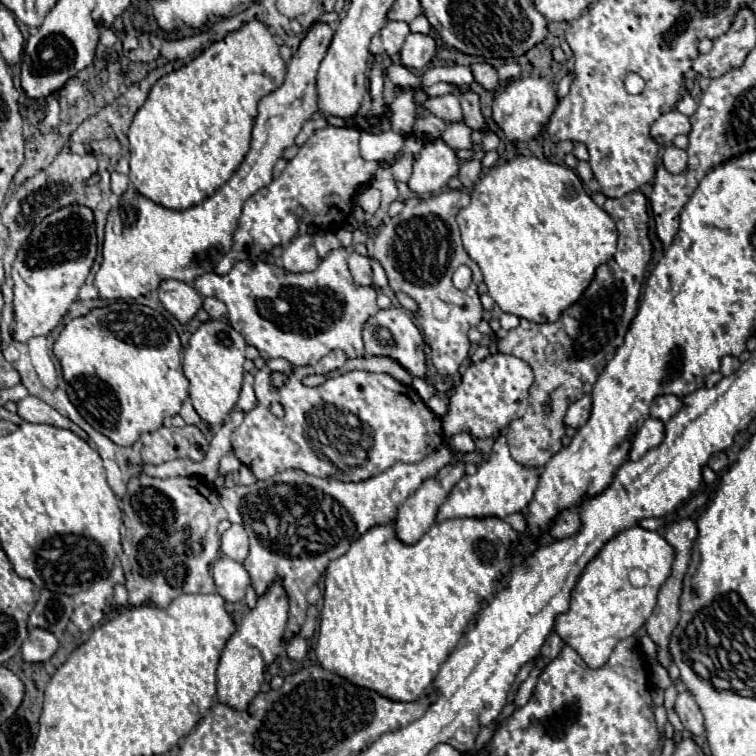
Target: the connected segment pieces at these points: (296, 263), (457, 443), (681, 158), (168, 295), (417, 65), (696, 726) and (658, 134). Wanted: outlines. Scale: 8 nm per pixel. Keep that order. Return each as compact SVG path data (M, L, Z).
M312 233L296 235L294 241L282 253L282 267L292 273L314 271L318 267L318 263L320 263L320 257L316 253Z
M464 431L452 437L452 447L458 449L458 451L462 451L462 453L472 453L476 451L475 440Z
M672 145L666 147L666 151L664 151L666 171L670 171L672 175L678 175L686 169L686 161L688 161L688 155L686 155L684 149L678 149L678 147L672 147Z
M162 281L158 285L158 297L164 309L174 315L180 323L188 323L202 307L202 297L194 287L184 281Z
M410 33L400 49L400 61L408 69L424 69L436 53L436 41L430 35Z
M680 693L676 699L676 713L680 715L682 725L694 733L694 735L702 735L704 733L704 717L700 713L698 703L694 701L694 697L690 693Z
M670 111L662 115L654 125L652 125L652 137L660 145L668 145L676 135L688 135L690 133L690 121L686 115L680 111Z

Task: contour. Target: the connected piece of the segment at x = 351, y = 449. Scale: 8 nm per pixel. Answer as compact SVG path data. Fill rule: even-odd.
M330 351L326 357L322 357L314 367L298 367L290 373L290 363L286 359L268 359L262 369L256 373L254 391L258 397L258 405L244 415L242 425L232 433L232 449L234 455L250 467L250 471L256 475L256 479L268 479L284 469L302 469L308 475L314 477L334 477L338 481L364 481L370 479L394 463L418 463L432 451L436 451L442 445L444 431L442 421L438 415L430 413L430 409L424 405L424 401L418 397L418 393L412 387L406 387L398 383L394 377L384 373L368 373L368 371L350 371L340 377L328 379L320 387L306 387L302 379L310 373L328 375L336 369L340 369L346 363L344 351ZM276 369L286 369L290 373L290 379L284 387L276 389L270 385L270 373ZM270 403L282 403L286 415L278 419L270 413Z

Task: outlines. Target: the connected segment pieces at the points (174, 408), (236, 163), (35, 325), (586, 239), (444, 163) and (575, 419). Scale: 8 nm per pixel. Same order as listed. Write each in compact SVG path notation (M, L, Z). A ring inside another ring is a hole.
M128 301L96 307L88 315L68 321L54 341L54 355L62 365L68 399L96 431L122 447L136 443L146 431L156 431L164 417L180 411L182 401L188 397L188 379L182 373L180 349L176 329L162 313Z
M248 21L204 49L194 61L170 75L164 75L152 87L146 103L138 109L128 129L130 144L130 181L148 199L168 209L188 209L210 197L222 187L244 161L248 153L258 101L278 89L286 75L286 63L270 29L260 21Z
M68 205L34 227L28 241L18 251L12 265L13 297L16 311L14 339L26 343L30 337L48 335L66 315L72 301L78 299L78 289L86 281L98 253L96 221L90 207Z
M518 155L502 165L492 167L474 185L470 197L470 205L464 207L456 217L462 243L468 255L480 267L488 295L504 313L514 313L534 323L556 321L566 307L580 299L582 291L594 277L596 267L612 259L616 253L618 235L614 233L614 221L590 199L580 177L566 165L540 161L532 155Z
M428 141L414 161L408 187L414 193L436 193L440 191L450 177L460 169L460 159L456 153L442 141Z
M584 395L582 399L578 399L576 403L572 403L568 407L566 417L564 417L564 423L568 427L574 427L574 429L582 427L588 421L588 417L590 417L590 407L592 407L592 397L590 395Z

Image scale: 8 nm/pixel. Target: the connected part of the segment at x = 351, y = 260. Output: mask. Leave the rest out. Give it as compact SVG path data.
M350 253L348 257L348 267L352 271L352 277L358 285L372 285L372 259L368 255L358 255Z

